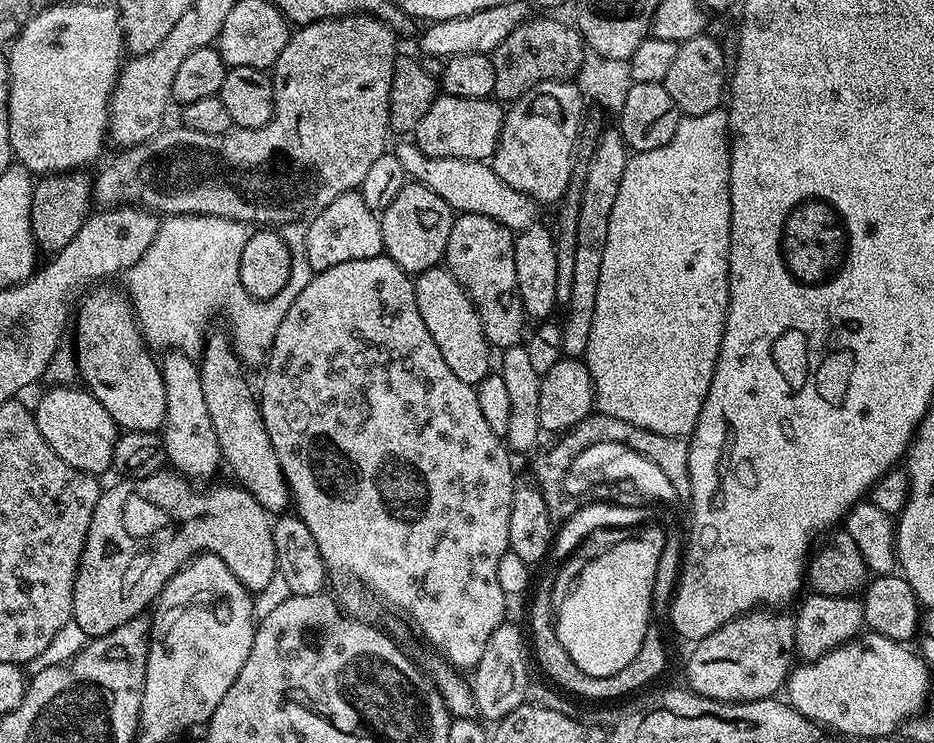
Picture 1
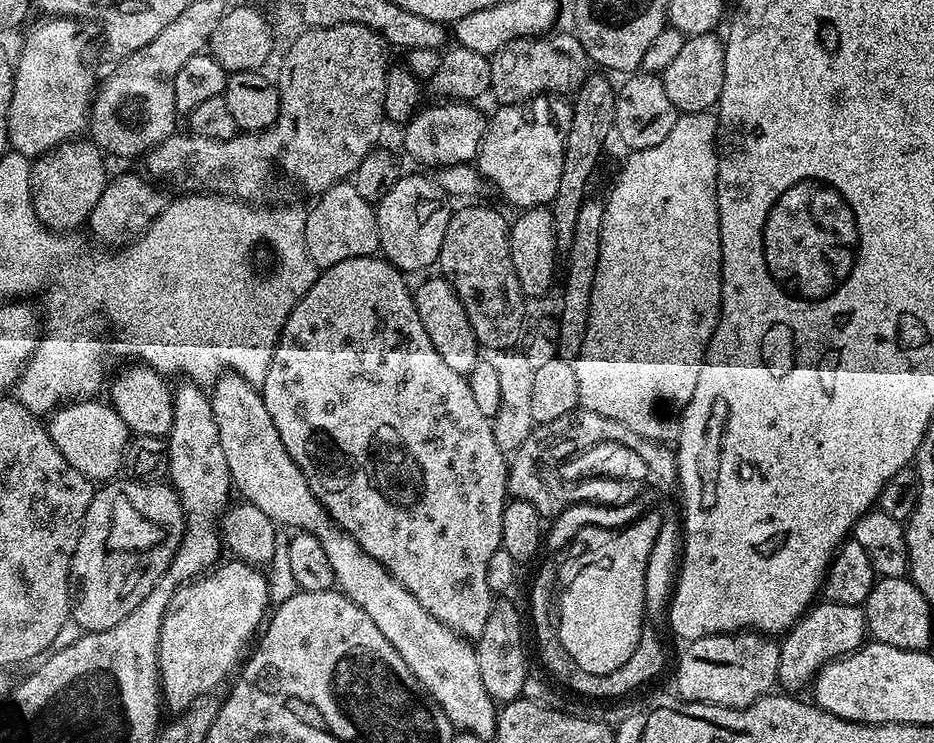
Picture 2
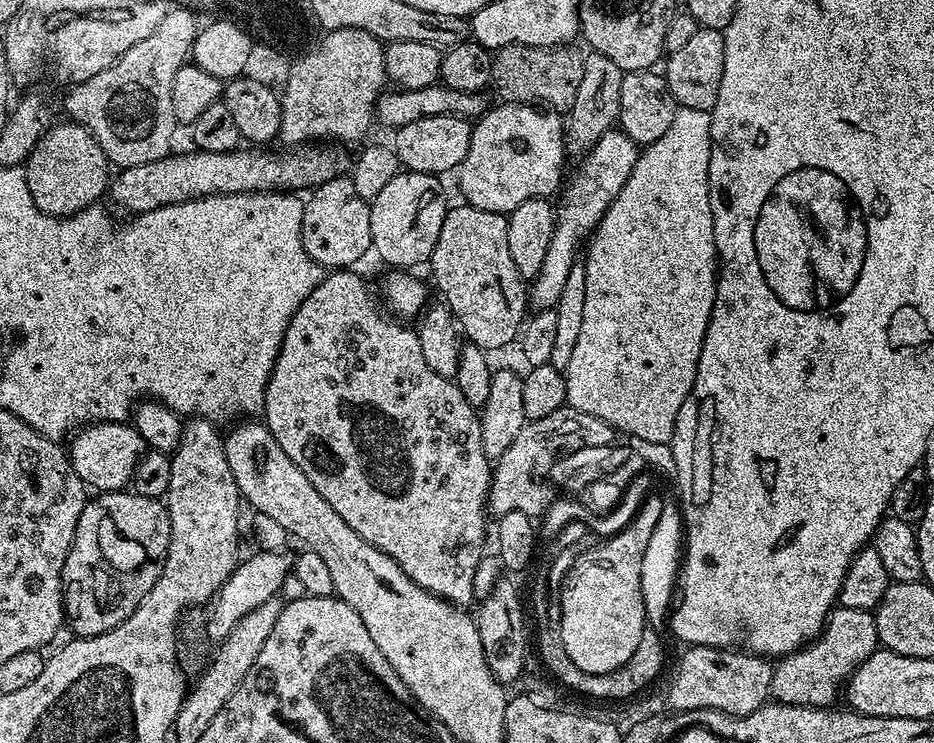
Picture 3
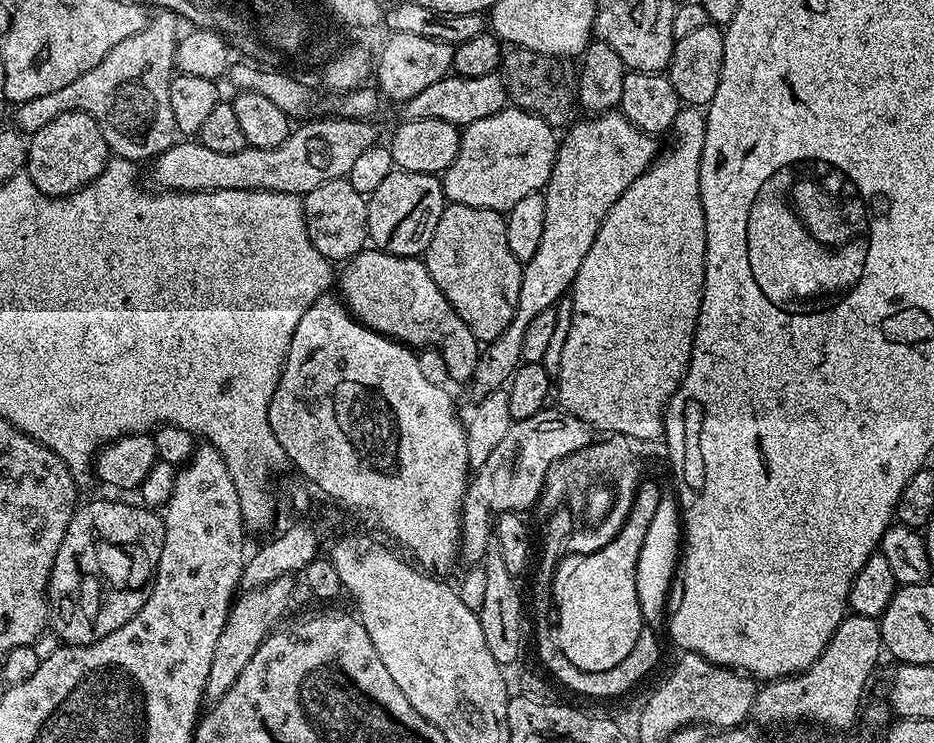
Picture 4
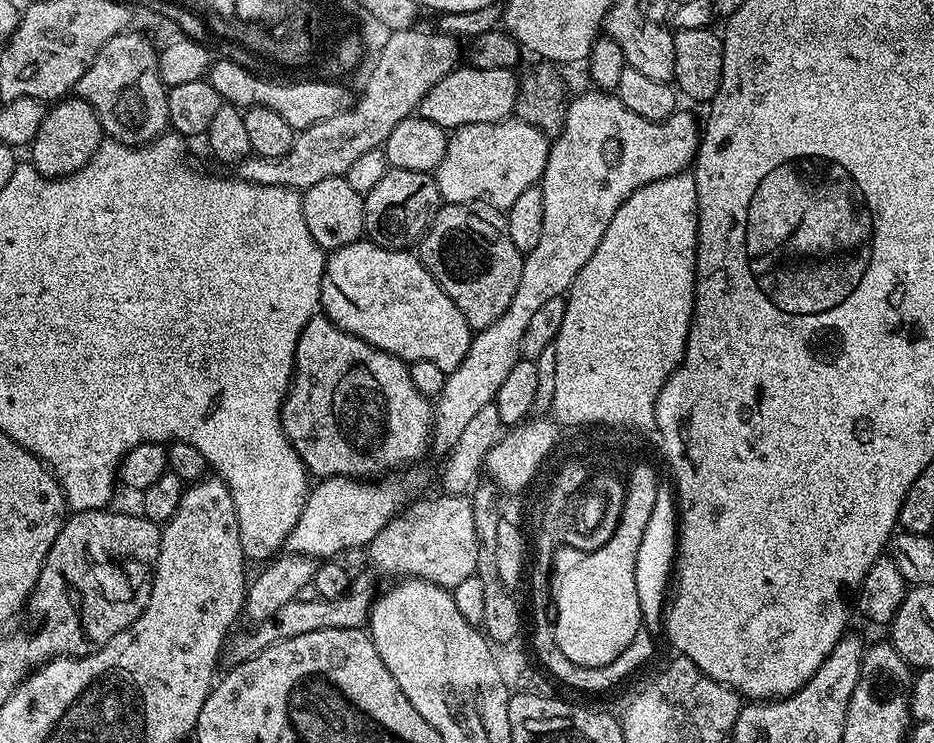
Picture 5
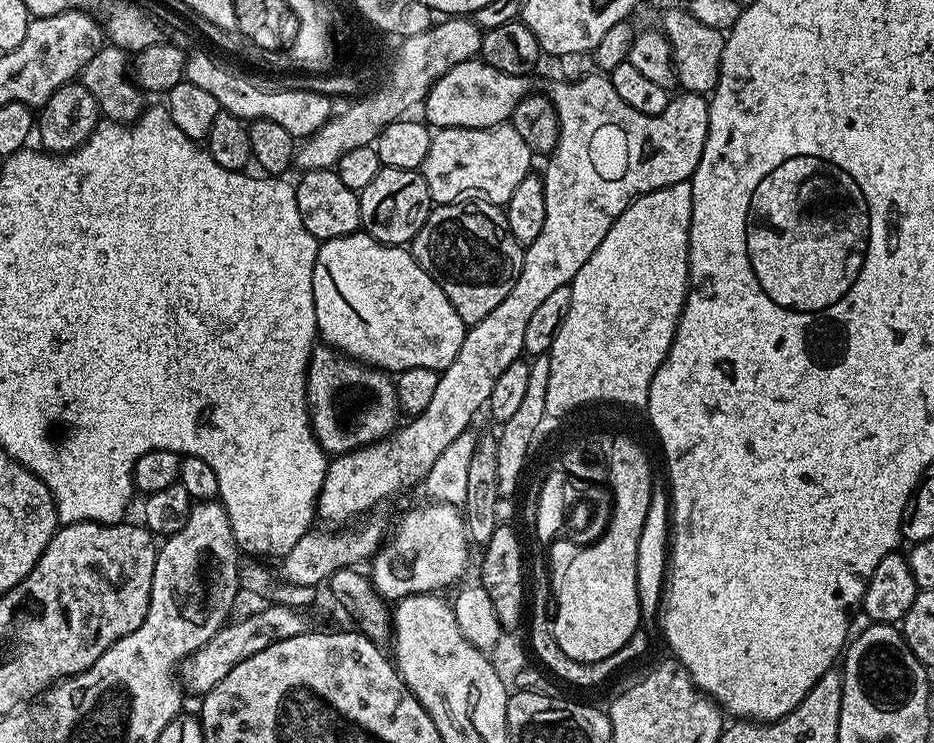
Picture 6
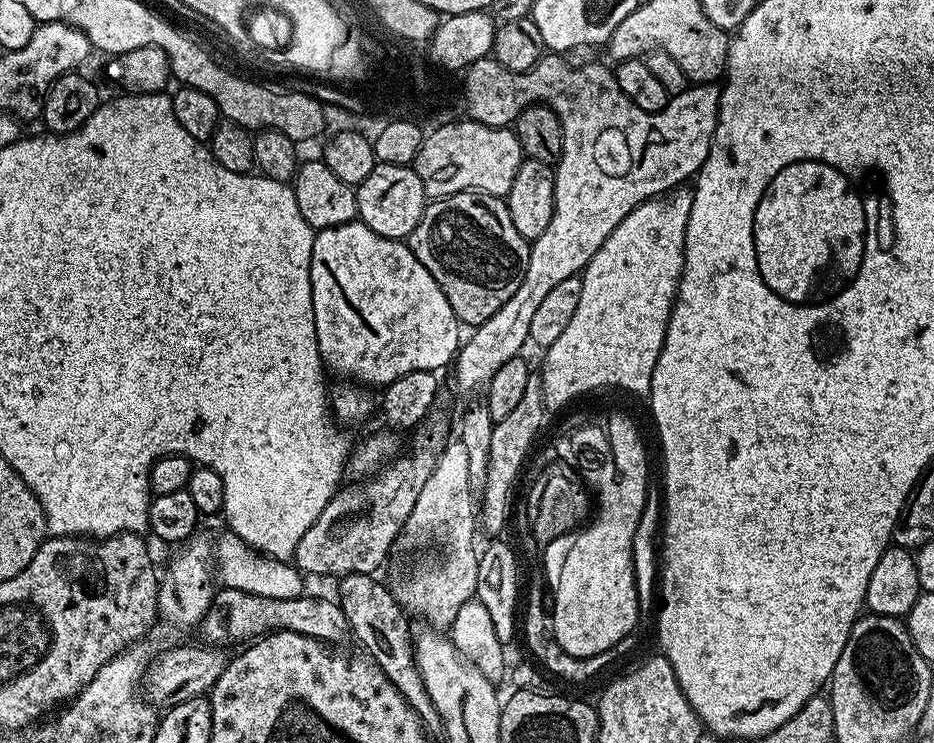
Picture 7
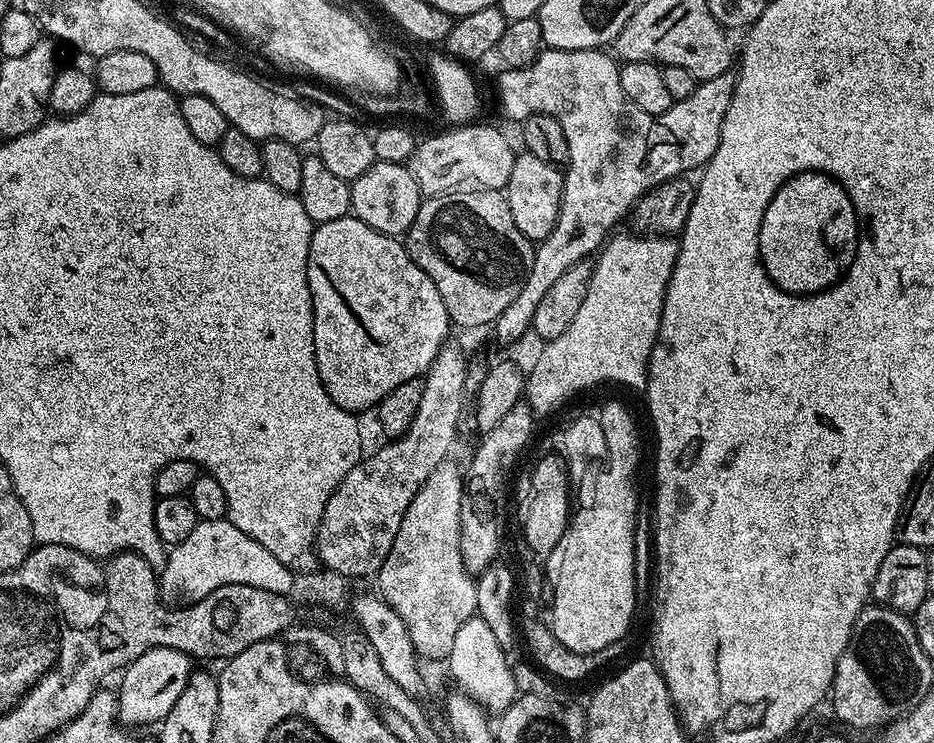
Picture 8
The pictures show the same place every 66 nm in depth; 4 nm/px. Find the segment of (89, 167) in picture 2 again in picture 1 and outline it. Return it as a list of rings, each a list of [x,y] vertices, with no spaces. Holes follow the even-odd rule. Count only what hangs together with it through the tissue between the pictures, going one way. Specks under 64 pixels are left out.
[[[84,170],[44,174],[35,181],[32,190],[32,236],[36,239],[36,247],[41,253],[55,254],[70,246],[70,238],[82,230],[82,222],[93,211],[93,181]]]

